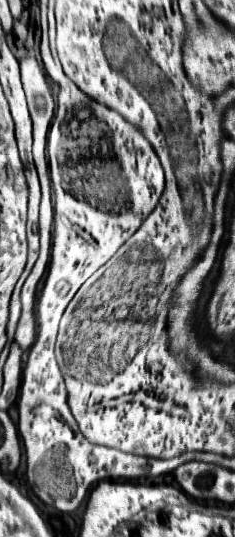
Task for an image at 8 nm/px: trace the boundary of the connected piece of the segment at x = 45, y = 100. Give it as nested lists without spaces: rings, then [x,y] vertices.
[[[33,57],[21,59],[21,81],[23,89],[27,95],[27,105],[33,121],[33,157],[35,157],[35,167],[39,175],[49,175],[47,167],[47,131],[49,123],[53,119],[53,109],[55,101],[51,97],[45,71],[41,69],[39,61]]]

